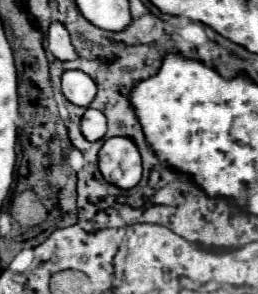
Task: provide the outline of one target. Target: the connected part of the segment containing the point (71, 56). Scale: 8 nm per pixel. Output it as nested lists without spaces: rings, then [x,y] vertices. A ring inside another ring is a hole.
[[[51,22],[49,26],[49,32],[47,32],[47,48],[49,52],[59,58],[59,60],[75,60],[77,58],[77,52],[71,44],[71,38],[67,28],[61,24],[61,22]]]

